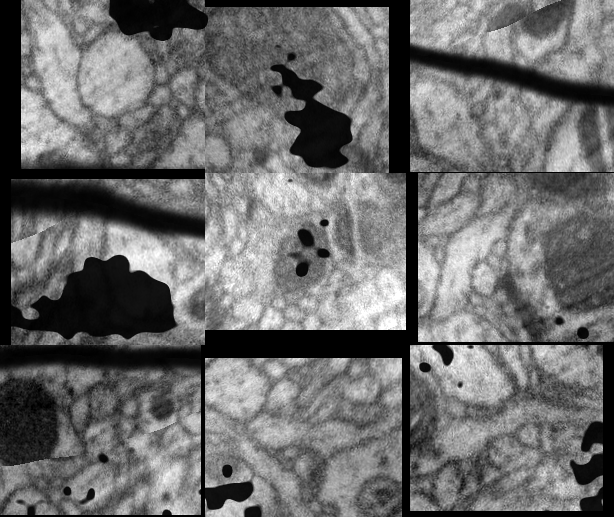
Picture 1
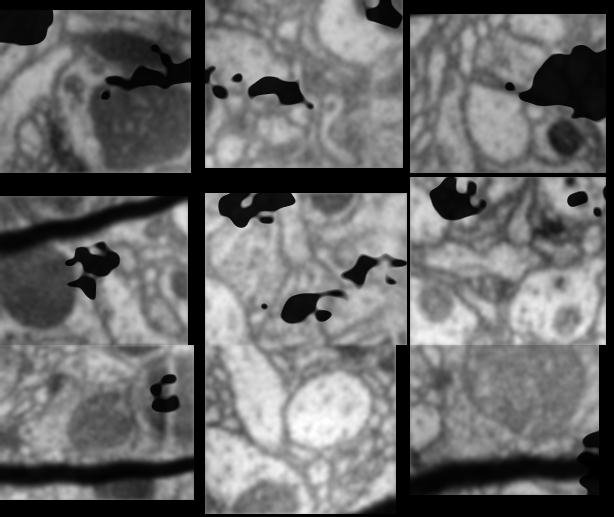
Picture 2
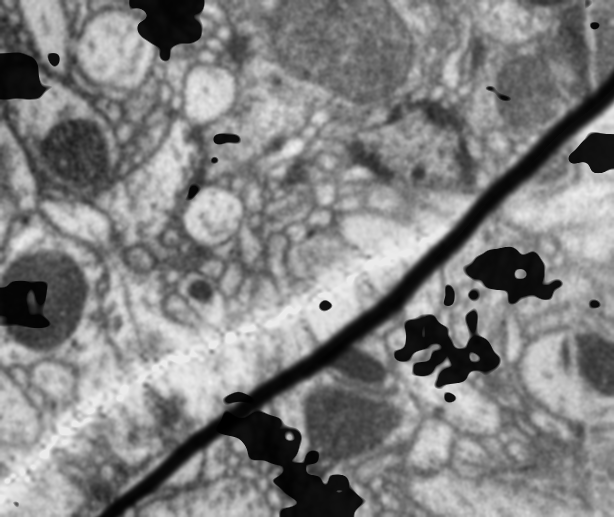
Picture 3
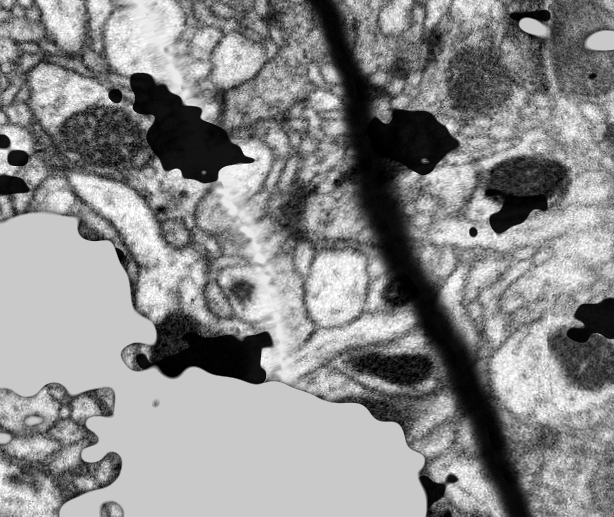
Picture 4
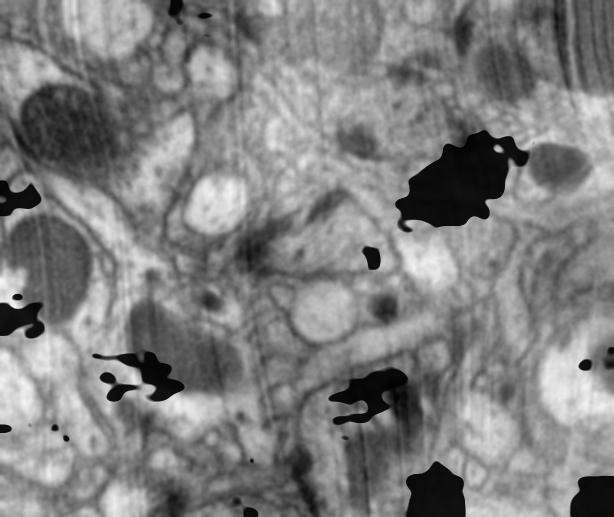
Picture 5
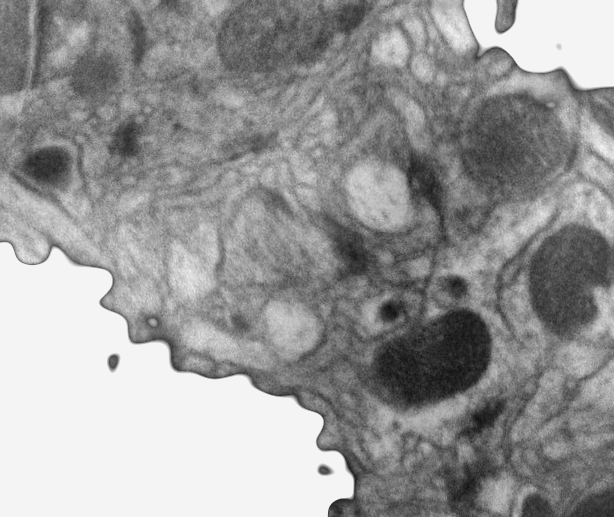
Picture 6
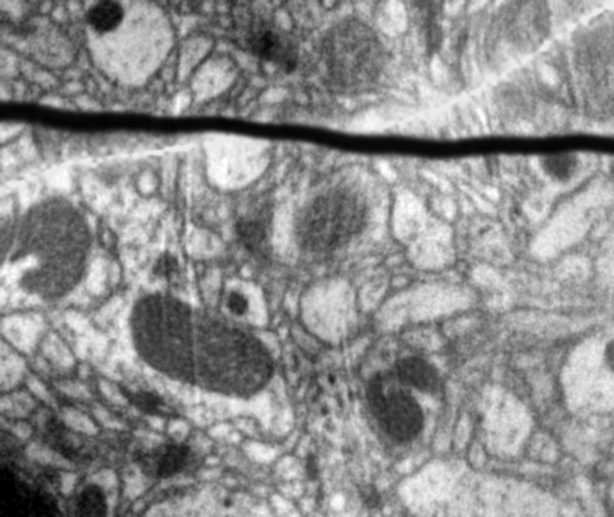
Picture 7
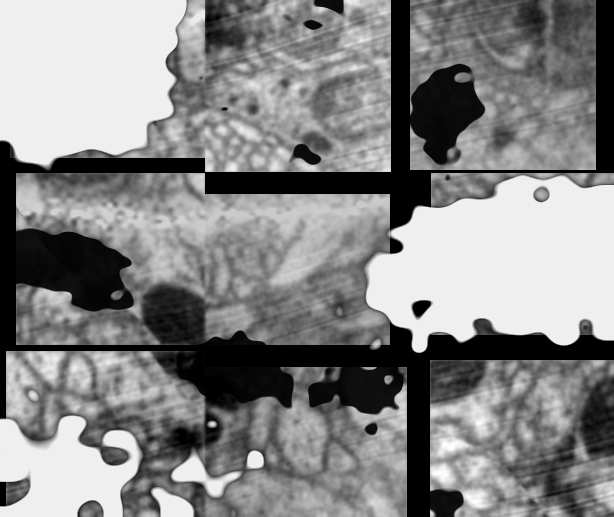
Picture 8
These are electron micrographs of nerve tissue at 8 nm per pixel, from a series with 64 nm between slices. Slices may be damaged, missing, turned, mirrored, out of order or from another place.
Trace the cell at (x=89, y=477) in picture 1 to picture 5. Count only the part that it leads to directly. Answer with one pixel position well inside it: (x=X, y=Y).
(x=49, y=356)

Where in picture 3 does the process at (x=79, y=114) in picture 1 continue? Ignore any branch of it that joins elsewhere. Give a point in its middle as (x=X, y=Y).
(x=46, y=19)

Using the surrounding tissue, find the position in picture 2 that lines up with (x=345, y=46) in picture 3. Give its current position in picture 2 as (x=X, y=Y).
(x=521, y=379)

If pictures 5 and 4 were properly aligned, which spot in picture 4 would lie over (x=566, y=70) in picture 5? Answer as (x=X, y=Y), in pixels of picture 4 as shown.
(x=543, y=75)

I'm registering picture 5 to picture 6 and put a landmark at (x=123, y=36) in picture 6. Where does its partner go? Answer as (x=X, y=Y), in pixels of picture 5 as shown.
(x=479, y=31)

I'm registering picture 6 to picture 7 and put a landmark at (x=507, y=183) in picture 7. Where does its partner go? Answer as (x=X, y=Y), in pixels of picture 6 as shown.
(x=100, y=186)

